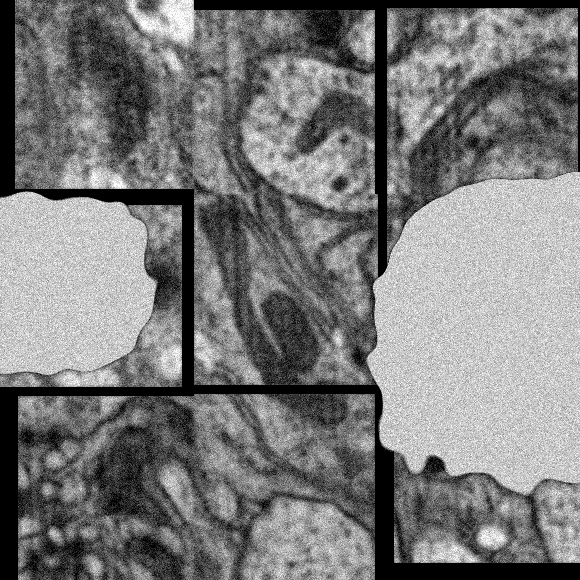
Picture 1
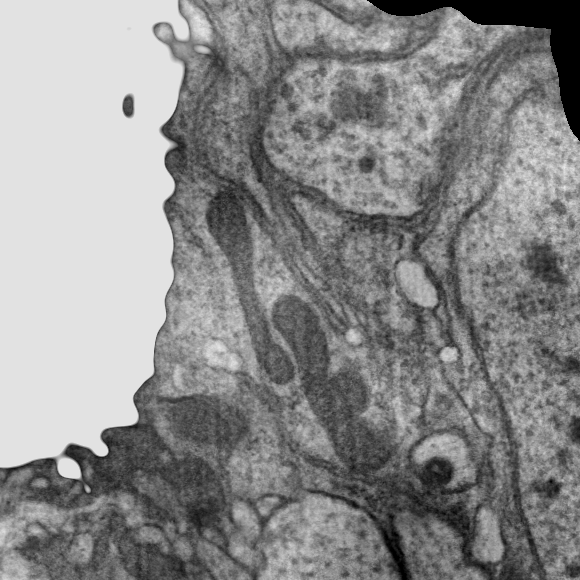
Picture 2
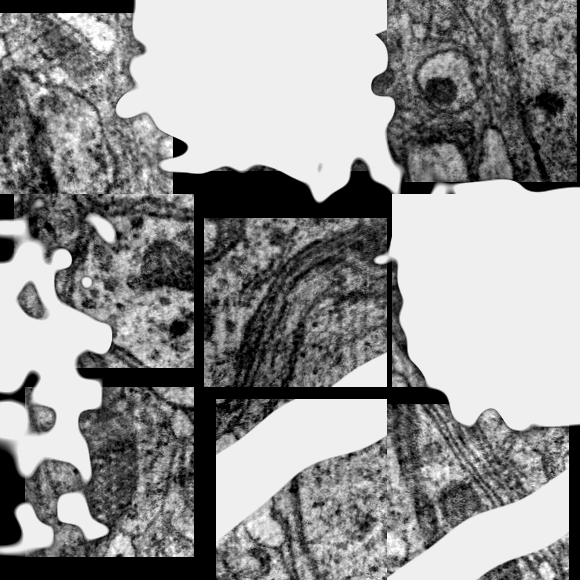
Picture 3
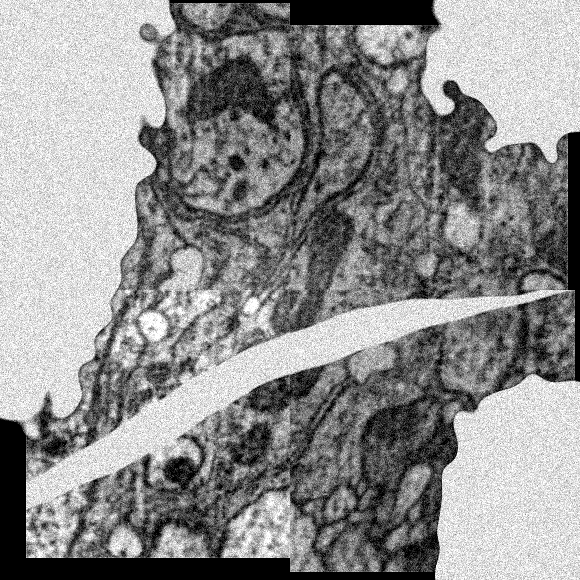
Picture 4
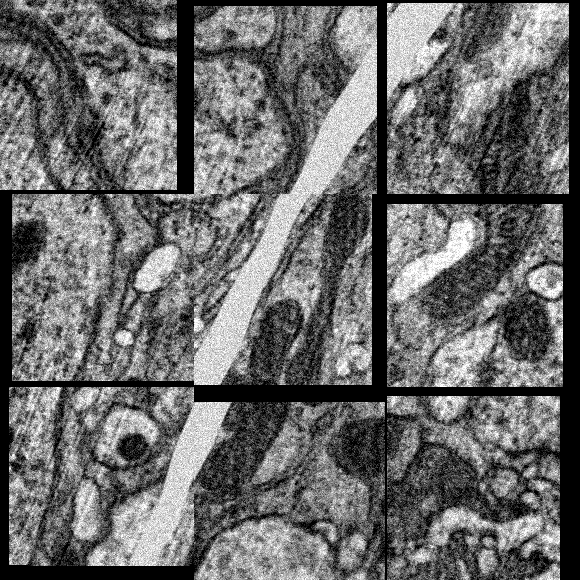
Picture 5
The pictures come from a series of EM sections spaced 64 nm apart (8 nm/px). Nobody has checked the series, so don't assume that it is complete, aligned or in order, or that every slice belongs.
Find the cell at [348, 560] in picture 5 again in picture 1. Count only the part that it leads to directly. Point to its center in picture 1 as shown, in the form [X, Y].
[222, 503]

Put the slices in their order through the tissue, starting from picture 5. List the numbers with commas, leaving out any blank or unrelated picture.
5, 2, 3, 4, 1

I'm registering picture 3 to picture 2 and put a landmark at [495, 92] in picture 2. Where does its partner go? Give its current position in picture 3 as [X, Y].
[300, 289]

